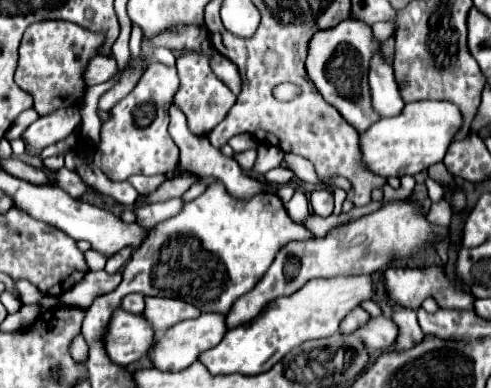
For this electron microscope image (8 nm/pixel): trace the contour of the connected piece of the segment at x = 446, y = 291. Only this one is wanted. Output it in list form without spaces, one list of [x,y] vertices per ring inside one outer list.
[[[389,267],[385,271],[385,283],[387,283],[387,293],[389,293],[389,301],[381,301],[381,309],[385,313],[385,317],[391,317],[391,305],[401,305],[401,307],[411,307],[411,309],[419,309],[419,305],[427,299],[433,297],[439,307],[443,309],[473,309],[473,295],[469,295],[467,291],[463,291],[461,287],[457,287],[455,283],[451,283],[445,273],[439,267]]]

